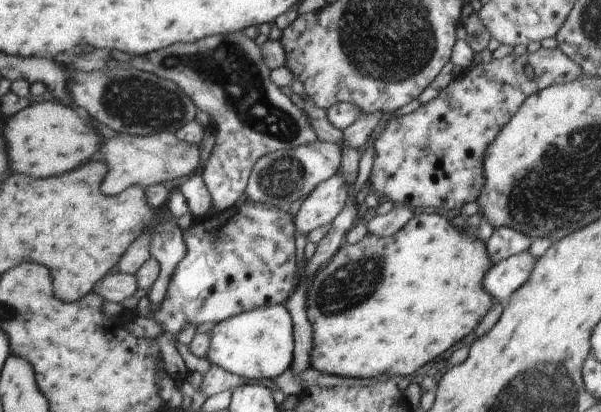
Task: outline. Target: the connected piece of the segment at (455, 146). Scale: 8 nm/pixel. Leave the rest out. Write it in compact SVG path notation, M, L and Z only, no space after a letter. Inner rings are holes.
M557 47L540 48L536 53L493 58L487 64L475 62L463 69L445 89L441 89L435 99L421 104L419 109L409 115L393 116L388 121L375 141L375 162L369 178L371 188L377 196L384 196L394 204L405 204L417 212L445 212L475 202L486 181L482 166L487 147L517 114L525 99L551 85L573 82L581 75L582 68ZM525 65L533 69L533 77L525 73Z

